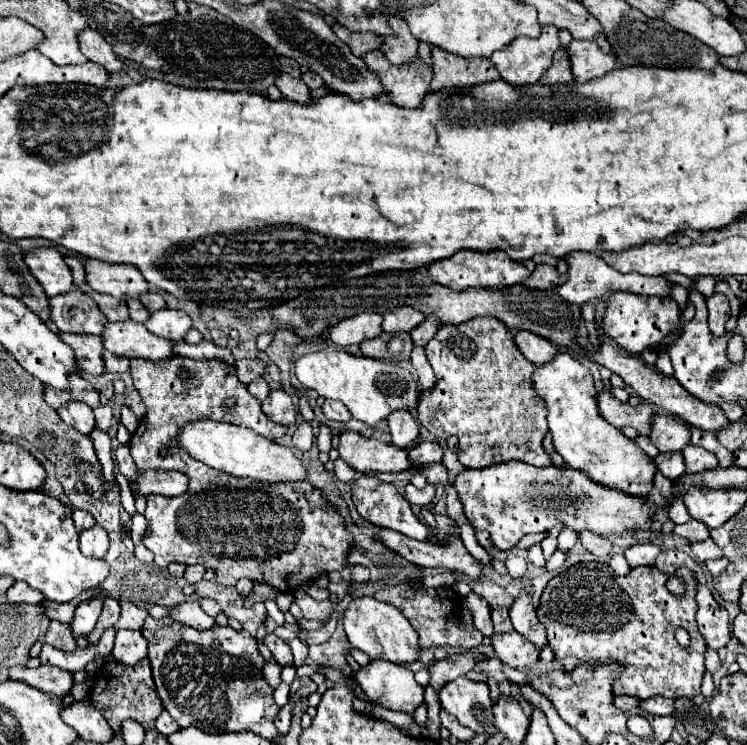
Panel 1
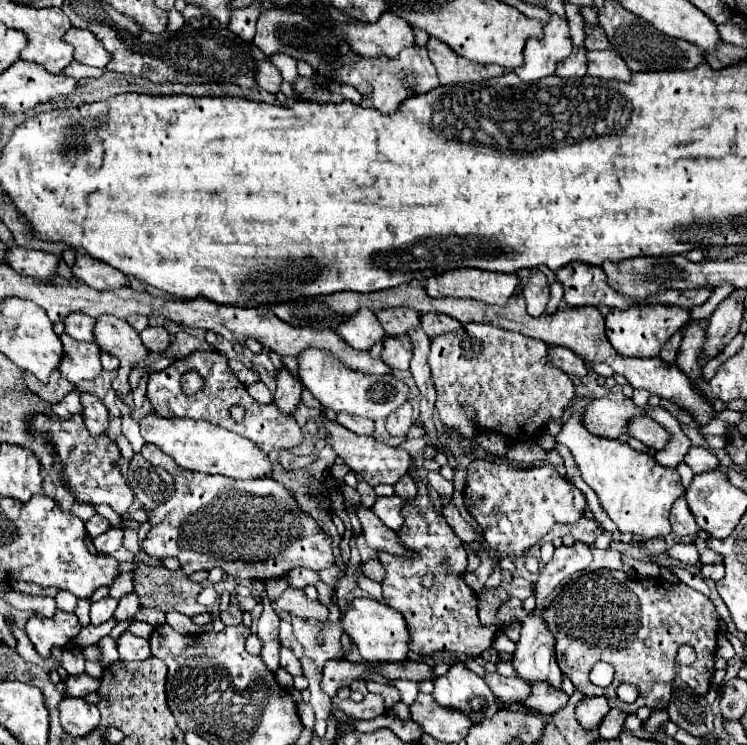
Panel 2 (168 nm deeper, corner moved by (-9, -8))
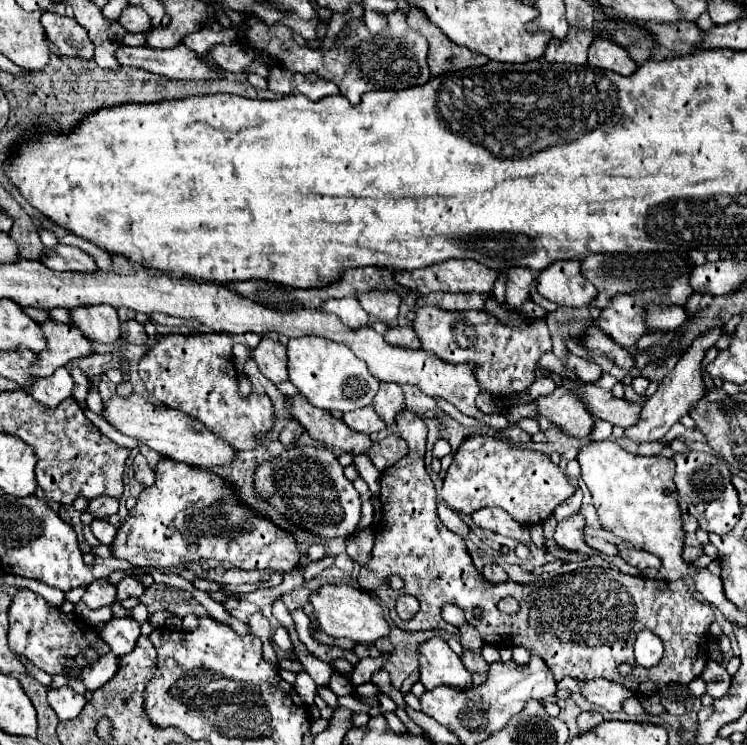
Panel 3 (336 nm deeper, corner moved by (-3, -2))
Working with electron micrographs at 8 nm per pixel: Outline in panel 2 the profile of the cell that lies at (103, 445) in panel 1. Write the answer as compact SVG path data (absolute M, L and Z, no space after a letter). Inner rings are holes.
M82 393L82 405L84 405L84 421L88 431L94 437L108 435L110 419L108 419L108 409L104 407L104 403L96 395Z

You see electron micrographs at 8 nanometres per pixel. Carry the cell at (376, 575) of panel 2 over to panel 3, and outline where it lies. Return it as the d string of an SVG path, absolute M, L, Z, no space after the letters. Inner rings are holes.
M366 527L364 531L358 531L354 537L350 537L346 541L346 553L358 563L364 565L370 559L370 551L372 551L372 543L374 543L374 529Z

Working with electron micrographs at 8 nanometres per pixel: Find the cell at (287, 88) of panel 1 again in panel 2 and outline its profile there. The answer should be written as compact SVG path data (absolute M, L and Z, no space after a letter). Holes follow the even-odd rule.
M258 61L258 85L270 93L280 93L282 75L270 61Z

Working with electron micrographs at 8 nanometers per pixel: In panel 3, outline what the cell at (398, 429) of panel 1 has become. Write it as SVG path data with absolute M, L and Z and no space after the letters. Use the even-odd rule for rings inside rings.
M380 381L380 389L378 389L372 405L374 405L376 413L386 421L386 425L392 427L396 423L396 411L400 411L404 407L404 393L402 393L400 385Z

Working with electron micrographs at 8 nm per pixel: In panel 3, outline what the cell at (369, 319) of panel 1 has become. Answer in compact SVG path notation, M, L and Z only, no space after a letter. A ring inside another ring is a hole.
M342 297L342 299L328 299L322 305L324 311L338 315L348 327L360 329L368 325L368 313L360 307L356 297Z

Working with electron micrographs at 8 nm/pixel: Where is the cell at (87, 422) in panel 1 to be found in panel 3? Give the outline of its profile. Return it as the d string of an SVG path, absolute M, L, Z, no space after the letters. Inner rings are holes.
M60 367L50 377L38 377L30 387L30 393L36 401L56 407L60 401L72 395L72 387L74 383L72 383L70 371L66 367Z

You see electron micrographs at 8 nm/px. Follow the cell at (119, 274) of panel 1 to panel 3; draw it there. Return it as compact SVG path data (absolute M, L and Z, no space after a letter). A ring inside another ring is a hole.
M56 245L52 249L44 249L40 261L52 269L52 271L96 271L96 263L94 259L84 253L78 247L68 247L68 245Z

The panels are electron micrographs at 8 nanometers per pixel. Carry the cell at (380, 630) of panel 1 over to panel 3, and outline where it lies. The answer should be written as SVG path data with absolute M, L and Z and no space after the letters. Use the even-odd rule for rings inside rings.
M346 583L342 585L322 585L310 591L310 603L316 613L316 621L324 633L330 637L348 637L356 643L374 643L380 637L388 637L388 623L382 613L382 605L368 591L360 591Z

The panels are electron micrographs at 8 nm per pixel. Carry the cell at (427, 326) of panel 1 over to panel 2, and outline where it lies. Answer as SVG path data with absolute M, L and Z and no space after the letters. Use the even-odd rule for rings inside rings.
M422 313L420 317L422 317L422 329L430 339L444 335L448 331L460 329L458 321L454 321L452 317L446 317L444 313Z

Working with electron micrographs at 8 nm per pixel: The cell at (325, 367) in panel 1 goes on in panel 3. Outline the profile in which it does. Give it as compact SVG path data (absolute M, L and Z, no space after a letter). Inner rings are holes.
M298 337L288 341L288 379L314 407L324 411L352 411L372 403L380 385L368 367L342 343L324 337Z

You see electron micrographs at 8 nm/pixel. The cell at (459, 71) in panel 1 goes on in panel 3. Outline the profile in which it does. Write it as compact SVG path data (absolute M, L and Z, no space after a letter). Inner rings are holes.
M412 7L408 11L408 25L414 31L422 33L430 43L428 65L430 65L432 75L442 75L448 71L458 71L458 69L476 67L476 65L486 63L482 55L476 55L470 49L452 43L434 23L430 23L430 19L418 7Z

